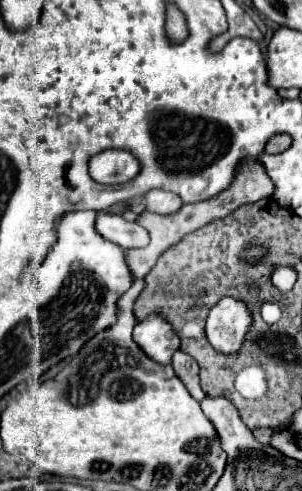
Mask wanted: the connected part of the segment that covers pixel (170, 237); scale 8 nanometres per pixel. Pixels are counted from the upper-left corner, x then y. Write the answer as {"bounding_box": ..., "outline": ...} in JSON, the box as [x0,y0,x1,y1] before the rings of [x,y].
{"bounding_box":[127,162,273,276],"outline":[[[245,162],[241,166],[239,176],[235,176],[235,182],[225,192],[221,192],[215,198],[209,198],[209,200],[203,200],[203,202],[195,202],[195,204],[185,204],[177,214],[171,214],[171,216],[161,216],[161,214],[143,211],[137,217],[136,222],[149,232],[151,242],[145,248],[141,248],[141,250],[127,250],[127,262],[129,262],[129,268],[131,268],[133,276],[145,276],[155,266],[157,258],[169,246],[177,244],[185,234],[189,234],[189,232],[193,232],[193,230],[197,230],[197,228],[213,222],[213,220],[229,216],[231,212],[235,212],[243,204],[251,204],[251,202],[257,202],[261,198],[269,198],[271,192],[273,192],[273,182],[265,174],[263,166],[259,162]]]}

